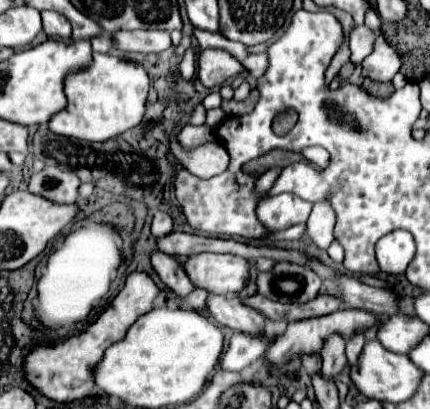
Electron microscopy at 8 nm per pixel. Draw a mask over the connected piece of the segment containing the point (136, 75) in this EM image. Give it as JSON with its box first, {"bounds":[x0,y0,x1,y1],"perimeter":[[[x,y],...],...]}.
{"bounds":[49,52,149,142],"perimeter":[[[93,52],[93,60],[87,70],[77,70],[65,78],[67,106],[59,110],[59,114],[51,116],[49,130],[67,138],[105,142],[107,138],[115,138],[143,120],[147,92],[149,76],[143,66],[111,54]]]}

